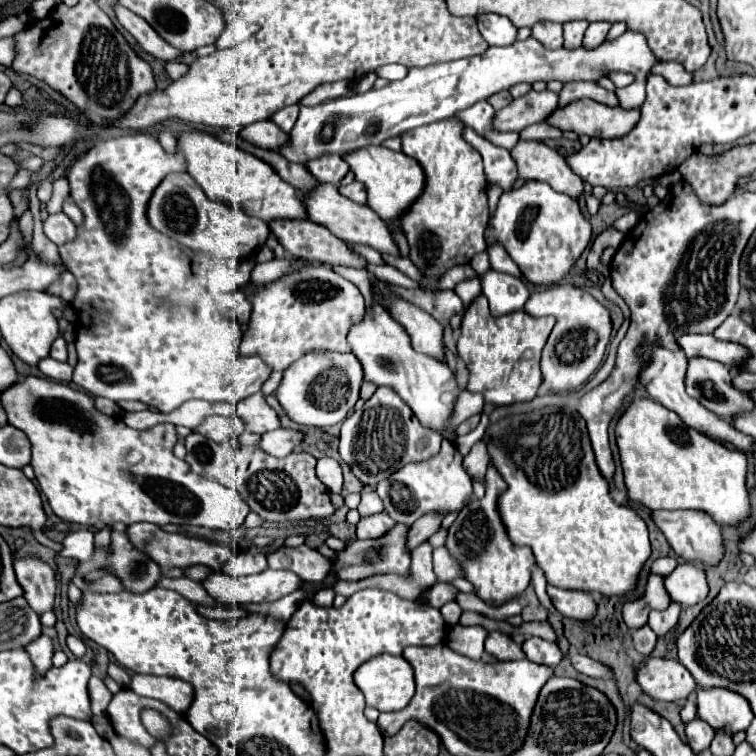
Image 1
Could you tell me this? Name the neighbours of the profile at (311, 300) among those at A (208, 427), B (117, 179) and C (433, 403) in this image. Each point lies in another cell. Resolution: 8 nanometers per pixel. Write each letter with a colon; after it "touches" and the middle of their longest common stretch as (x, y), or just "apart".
A: apart
B: touches (253, 355)
C: touches (350, 330)

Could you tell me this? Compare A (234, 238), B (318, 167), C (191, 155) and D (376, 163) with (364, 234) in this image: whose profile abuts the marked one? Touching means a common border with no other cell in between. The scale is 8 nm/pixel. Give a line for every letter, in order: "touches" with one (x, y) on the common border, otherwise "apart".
A: apart
B: touches (330, 183)
C: touches (304, 207)
D: touches (376, 213)

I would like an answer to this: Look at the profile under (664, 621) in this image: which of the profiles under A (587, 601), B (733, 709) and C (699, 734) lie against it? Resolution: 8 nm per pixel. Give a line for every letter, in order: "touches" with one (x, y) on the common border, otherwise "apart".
A: apart
B: apart
C: apart

